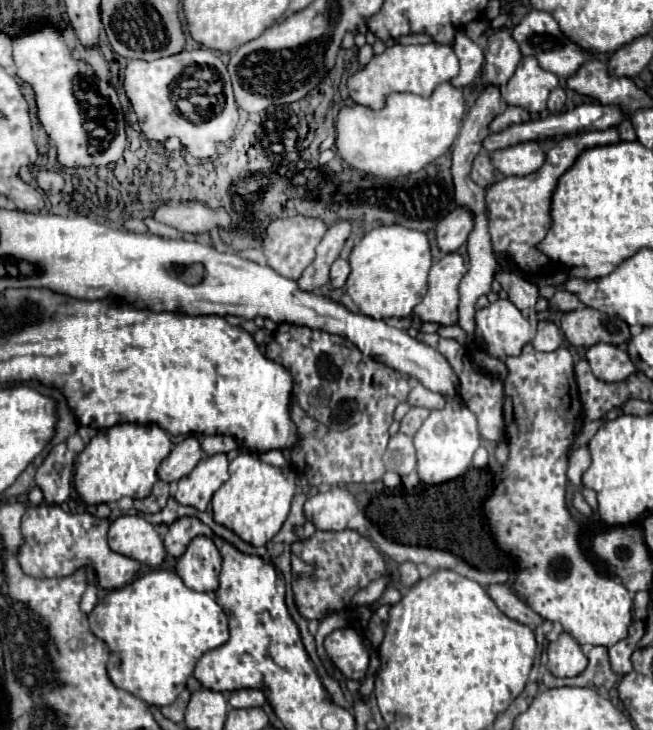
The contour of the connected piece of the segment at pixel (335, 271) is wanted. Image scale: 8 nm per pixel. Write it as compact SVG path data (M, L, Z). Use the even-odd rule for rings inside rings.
M338 258L334 264L332 264L332 270L330 270L330 284L334 288L342 288L348 280L348 274L350 274L350 266L348 266L348 260L342 260Z

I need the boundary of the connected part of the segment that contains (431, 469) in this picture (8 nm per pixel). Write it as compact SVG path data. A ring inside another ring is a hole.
M446 396L442 410L432 410L420 430L414 434L414 446L418 456L418 474L427 485L435 485L462 476L472 462L476 448L480 446L480 432L476 416L454 396Z

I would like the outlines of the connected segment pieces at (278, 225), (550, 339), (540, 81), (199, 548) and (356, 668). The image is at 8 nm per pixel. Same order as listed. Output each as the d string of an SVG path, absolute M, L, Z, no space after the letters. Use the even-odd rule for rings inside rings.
M290 216L290 218L278 218L268 224L268 230L262 238L262 252L266 256L266 264L274 268L278 274L298 280L306 266L314 260L314 248L322 240L328 226L320 218L308 218L308 216Z
M538 322L538 332L532 340L532 346L538 352L552 352L563 343L560 328L554 322Z
M526 56L518 62L516 72L508 80L502 98L510 106L520 106L530 114L546 112L548 94L558 86L558 76L542 70L536 58Z
M206 536L194 538L176 562L176 574L196 592L214 592L220 574L220 552Z
M346 626L326 636L324 648L332 664L350 680L364 680L368 670L368 652L362 644L362 636Z

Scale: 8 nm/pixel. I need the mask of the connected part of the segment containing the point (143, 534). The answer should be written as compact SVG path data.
M120 516L108 528L108 544L114 552L146 566L160 566L166 552L162 538L142 516Z

